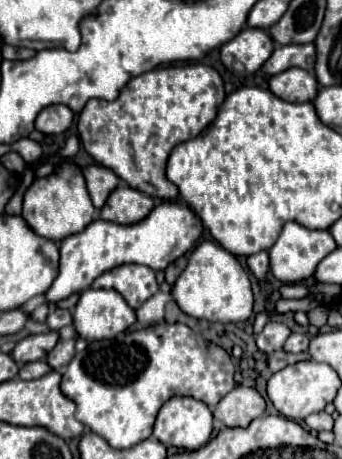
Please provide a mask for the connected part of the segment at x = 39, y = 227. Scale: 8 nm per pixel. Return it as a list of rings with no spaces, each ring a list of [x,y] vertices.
[[[63,161],[57,165],[55,173],[33,181],[25,191],[21,215],[37,235],[51,241],[61,241],[69,235],[81,233],[95,217],[95,207],[87,193],[83,171],[73,161]]]

